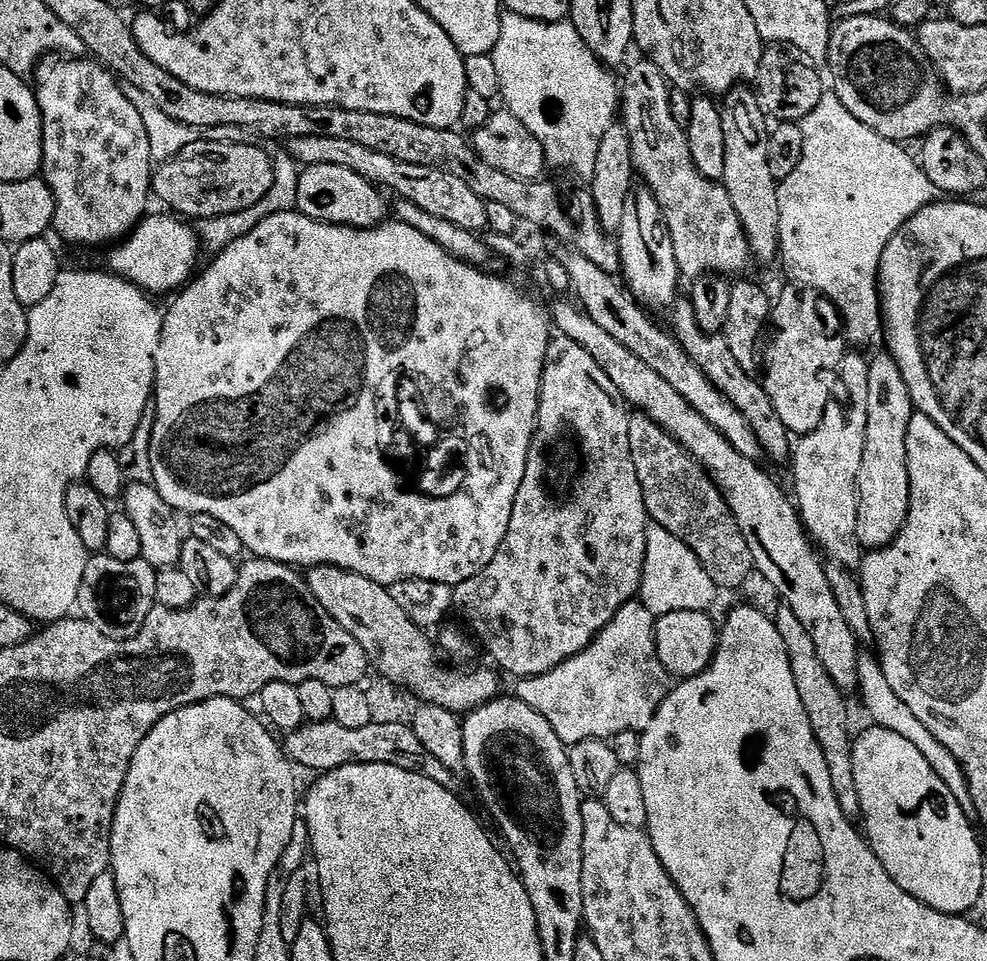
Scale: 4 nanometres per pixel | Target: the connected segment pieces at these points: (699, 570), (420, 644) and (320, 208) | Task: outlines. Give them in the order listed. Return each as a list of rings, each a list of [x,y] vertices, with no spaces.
[[[649,527],[644,577],[638,593],[640,603],[645,604],[652,611],[652,615],[659,618],[682,610],[708,612],[716,600],[716,595],[717,586],[710,578],[710,574],[706,574],[694,550],[690,550],[690,546],[674,538],[674,534],[670,534],[664,528]]]
[[[329,564],[307,569],[306,579],[317,604],[345,630],[354,634],[354,638],[358,638],[368,654],[371,667],[375,671],[377,668],[385,681],[413,692],[417,701],[444,707],[455,714],[467,714],[501,695],[500,680],[490,669],[451,672],[446,665],[440,664],[436,657],[437,645],[428,641],[429,633],[406,618],[402,606],[394,602],[385,585],[341,568],[332,568]]]
[[[310,165],[300,172],[296,208],[312,220],[352,228],[375,228],[385,221],[386,206],[381,191],[342,166]]]

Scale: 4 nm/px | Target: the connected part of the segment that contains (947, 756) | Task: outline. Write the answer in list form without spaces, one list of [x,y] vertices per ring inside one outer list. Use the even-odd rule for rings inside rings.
[[[864,654],[860,657],[858,692],[859,695],[864,695],[864,704],[868,707],[869,714],[876,719],[873,721],[879,727],[894,730],[894,734],[902,734],[902,738],[914,742],[914,746],[918,746],[918,750],[922,750],[926,762],[930,762],[930,766],[936,771],[938,778],[942,778],[942,782],[946,782],[946,786],[950,786],[952,792],[967,793],[968,778],[964,773],[964,767],[956,760],[950,750],[946,750],[946,746],[942,746],[942,742],[938,742],[938,738],[934,738],[934,734],[930,734],[930,730],[926,730],[926,726],[922,726],[922,722],[914,716],[910,706],[906,706],[906,702],[902,702],[902,698],[898,698],[898,694],[894,694],[890,682],[886,682],[880,661],[875,655]]]

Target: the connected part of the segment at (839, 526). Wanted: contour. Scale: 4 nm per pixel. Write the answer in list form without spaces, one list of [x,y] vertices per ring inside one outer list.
[[[845,355],[838,372],[844,375],[845,382],[852,387],[852,405],[848,413],[839,416],[835,410],[829,411],[813,432],[799,437],[800,445],[794,448],[791,457],[792,472],[796,475],[794,500],[808,535],[825,553],[828,551],[838,563],[845,564],[848,570],[855,569],[862,559],[858,538],[858,506],[868,421],[868,366],[867,359]]]

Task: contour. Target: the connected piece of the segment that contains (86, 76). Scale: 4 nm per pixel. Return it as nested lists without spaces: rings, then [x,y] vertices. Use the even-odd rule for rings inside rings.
[[[49,54],[36,65],[35,76],[34,91],[44,123],[42,179],[56,199],[56,213],[52,218],[54,232],[68,244],[85,244],[88,248],[123,240],[149,215],[148,200],[153,199],[154,149],[142,114],[134,102],[126,98],[121,81],[95,59],[57,58]],[[88,140],[116,140],[116,148],[120,148],[120,168],[116,168],[116,172],[104,172],[104,168],[100,168],[100,172],[88,172]]]

